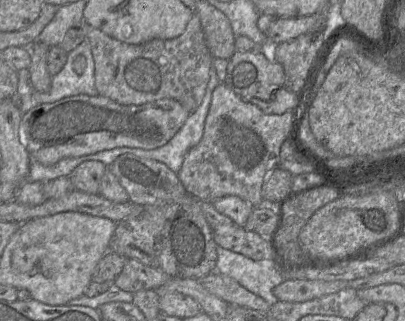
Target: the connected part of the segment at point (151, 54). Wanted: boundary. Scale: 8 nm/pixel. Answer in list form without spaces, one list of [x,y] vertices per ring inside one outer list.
[[[196,13],[185,31],[174,39],[128,44],[92,26],[87,27],[86,39],[91,45],[95,86],[99,95],[122,105],[142,105],[169,98],[179,102],[190,114],[202,103],[214,58],[206,45],[201,21]]]

